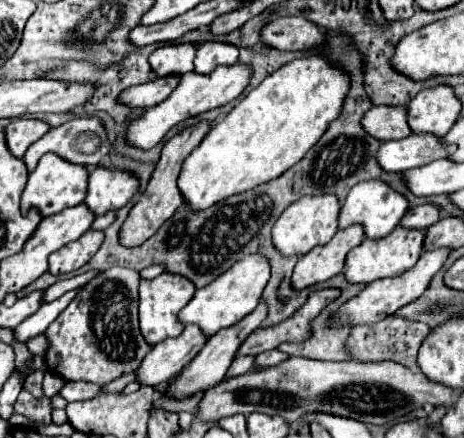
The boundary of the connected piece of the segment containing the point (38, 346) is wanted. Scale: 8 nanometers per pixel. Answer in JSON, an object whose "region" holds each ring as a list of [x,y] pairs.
{"region":[[[39,334],[35,338],[29,338],[27,348],[31,354],[47,354],[47,336]]]}

